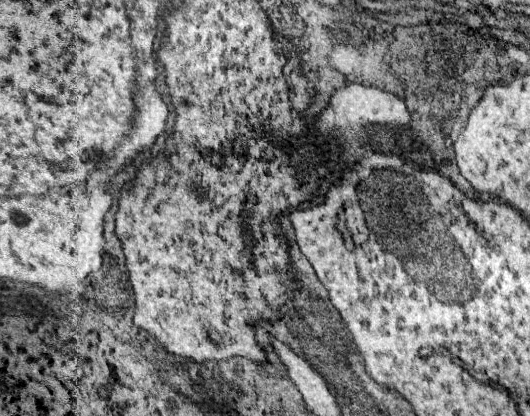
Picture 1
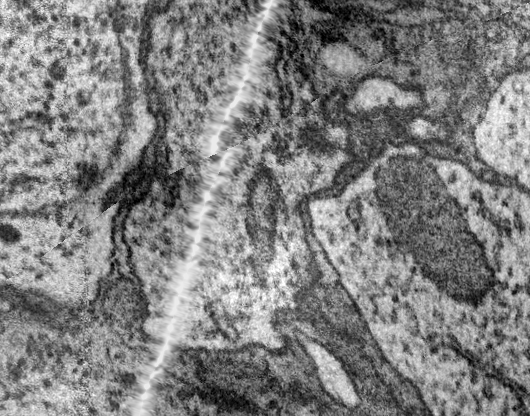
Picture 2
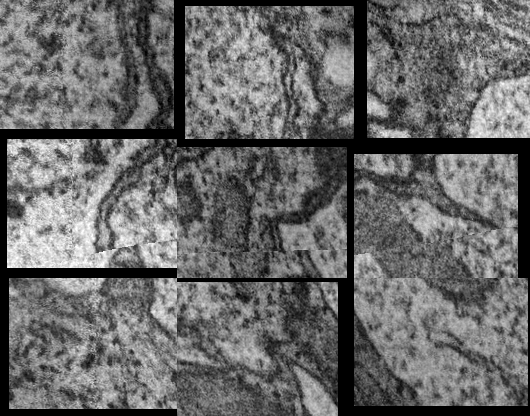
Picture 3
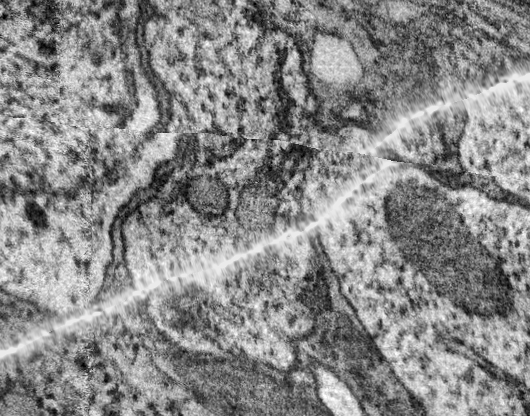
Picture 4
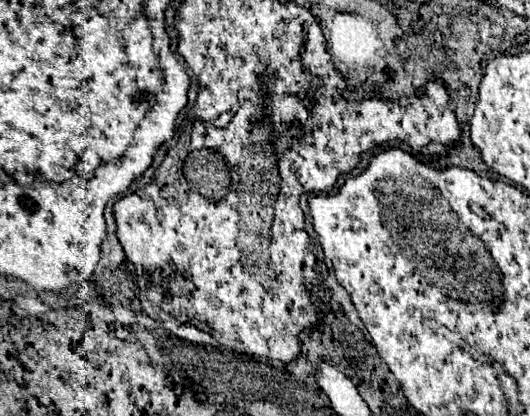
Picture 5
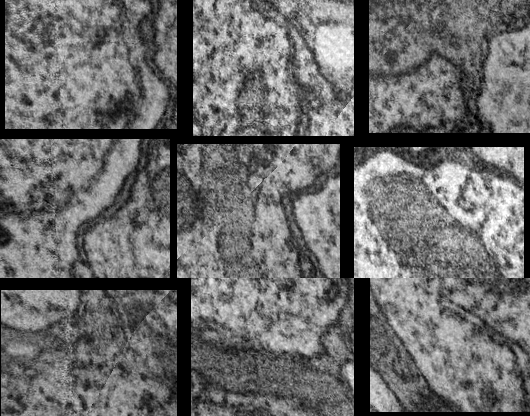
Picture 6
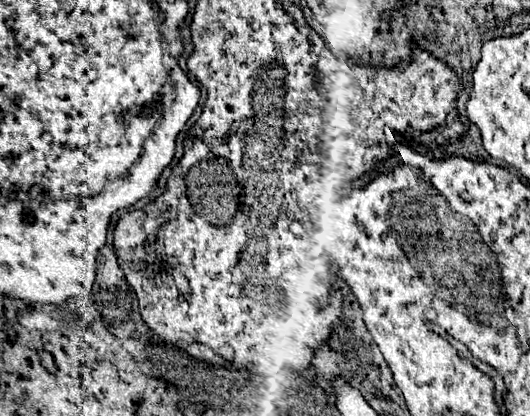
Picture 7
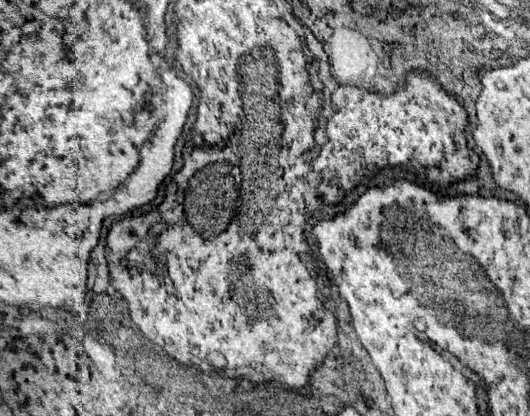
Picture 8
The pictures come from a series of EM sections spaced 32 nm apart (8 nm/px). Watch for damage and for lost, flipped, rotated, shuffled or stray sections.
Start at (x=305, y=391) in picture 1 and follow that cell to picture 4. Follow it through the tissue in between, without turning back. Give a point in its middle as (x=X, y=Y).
(x=343, y=404)

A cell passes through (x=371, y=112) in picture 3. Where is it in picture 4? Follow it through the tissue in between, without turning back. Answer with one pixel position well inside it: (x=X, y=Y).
(x=354, y=112)

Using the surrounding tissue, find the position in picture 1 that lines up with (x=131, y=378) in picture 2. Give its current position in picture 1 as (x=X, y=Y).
(x=119, y=372)

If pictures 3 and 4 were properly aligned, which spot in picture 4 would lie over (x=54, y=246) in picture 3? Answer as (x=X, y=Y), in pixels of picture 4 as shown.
(x=75, y=258)

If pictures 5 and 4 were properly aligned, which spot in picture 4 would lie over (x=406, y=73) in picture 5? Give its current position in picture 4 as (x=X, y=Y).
(x=385, y=97)

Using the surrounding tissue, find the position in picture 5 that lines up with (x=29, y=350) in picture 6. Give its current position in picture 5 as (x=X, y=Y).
(x=44, y=309)

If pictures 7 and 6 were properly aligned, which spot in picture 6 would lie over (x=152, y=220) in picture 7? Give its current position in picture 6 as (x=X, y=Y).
(x=122, y=229)

